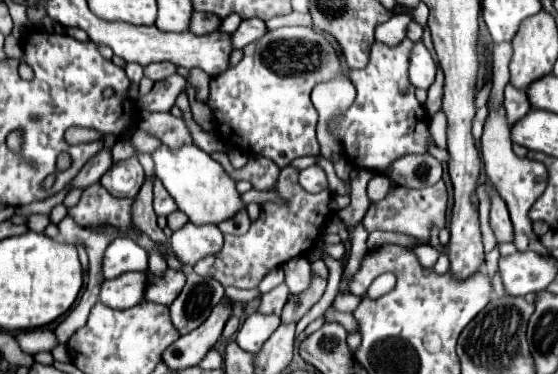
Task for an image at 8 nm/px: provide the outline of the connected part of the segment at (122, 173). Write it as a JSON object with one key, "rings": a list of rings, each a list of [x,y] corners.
{"rings":[[[135,156],[113,164],[101,178],[101,184],[109,190],[109,194],[117,198],[137,196],[143,182],[145,182],[145,174]]]}

